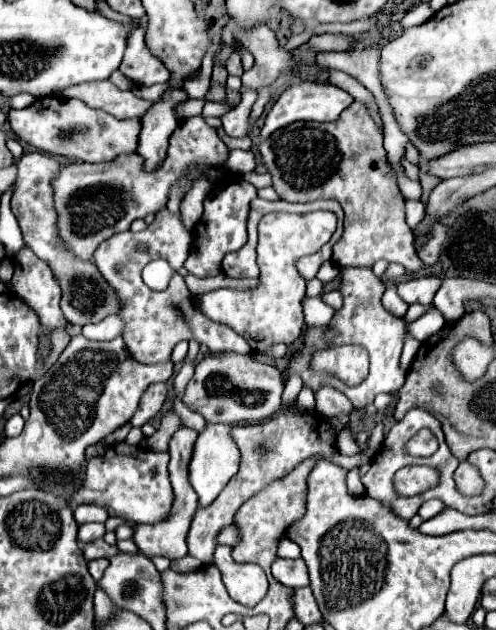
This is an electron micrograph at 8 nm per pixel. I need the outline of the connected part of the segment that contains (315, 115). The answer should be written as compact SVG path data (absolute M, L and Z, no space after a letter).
M313 81L311 85L291 85L287 87L281 97L275 101L271 111L265 117L265 125L261 129L263 137L269 137L273 131L295 123L295 121L321 121L321 123L331 123L337 121L339 115L353 103L353 97L347 91L337 89L335 85L329 83L317 83Z

